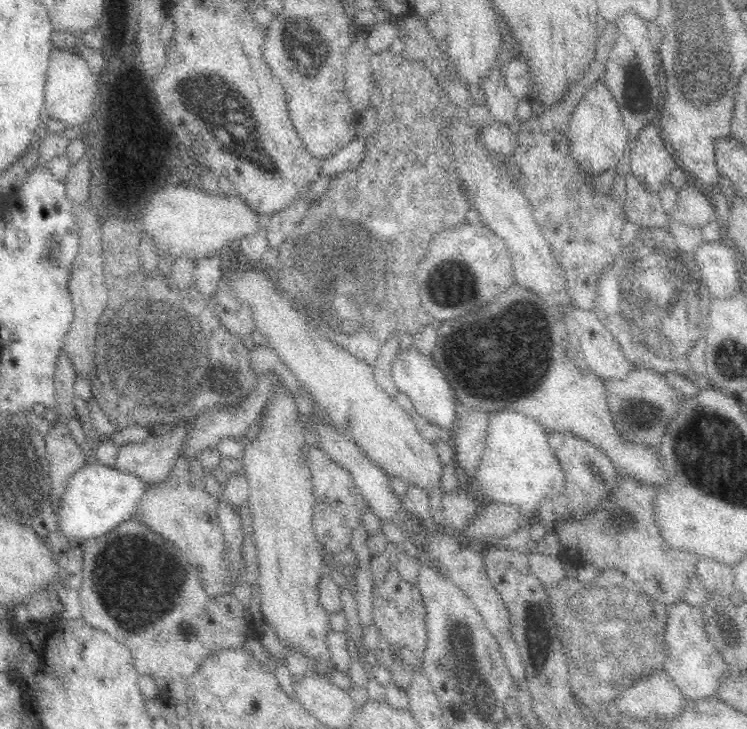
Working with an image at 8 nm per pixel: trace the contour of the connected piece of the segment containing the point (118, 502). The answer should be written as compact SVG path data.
M89 460L86 465L67 478L67 483L61 488L61 493L57 496L55 502L55 532L61 538L68 540L70 545L76 540L83 542L106 536L108 532L118 528L122 522L130 520L130 516L134 514L140 497L143 495L145 486L143 480L140 480L137 476L132 476L131 473L118 472L111 466L108 467L102 463Z

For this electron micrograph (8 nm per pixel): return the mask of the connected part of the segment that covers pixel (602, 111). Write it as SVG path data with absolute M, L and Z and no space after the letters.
M596 80L589 90L573 106L565 137L569 144L569 153L583 172L592 175L611 174L626 148L630 145L628 129L623 123L619 105L607 90L602 80Z

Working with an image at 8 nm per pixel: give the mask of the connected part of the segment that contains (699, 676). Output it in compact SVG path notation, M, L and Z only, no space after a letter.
M678 602L667 609L663 634L663 661L661 669L674 682L674 686L685 700L697 701L715 697L719 678L729 668L722 655L704 634L704 619L701 608L688 602Z

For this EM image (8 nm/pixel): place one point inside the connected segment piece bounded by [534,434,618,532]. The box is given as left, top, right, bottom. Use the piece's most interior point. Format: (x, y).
(588, 475)

